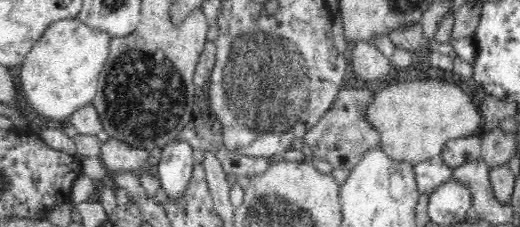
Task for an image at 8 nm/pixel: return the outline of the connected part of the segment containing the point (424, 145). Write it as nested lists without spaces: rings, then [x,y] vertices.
[[[446,76],[436,81],[414,79],[386,86],[376,92],[374,101],[367,107],[368,122],[380,133],[378,145],[396,160],[407,160],[412,166],[419,165],[422,161],[430,159],[442,152],[449,140],[469,137],[470,133],[478,132],[480,127],[480,113],[476,111],[472,99],[456,85],[442,83]]]

